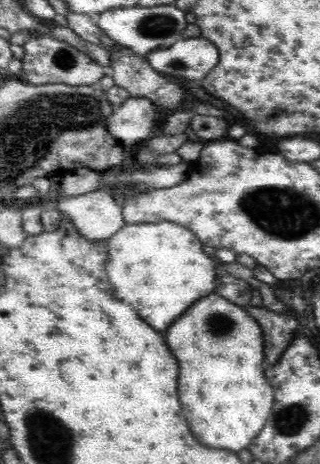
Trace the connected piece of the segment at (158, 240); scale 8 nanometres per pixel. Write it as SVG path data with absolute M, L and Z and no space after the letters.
M175 222L125 224L124 228L107 240L106 274L110 278L110 284L114 286L114 296L130 304L138 312L138 316L154 330L166 330L196 300L215 292L216 276L220 274L220 270L205 253L204 247L203 242L191 230Z

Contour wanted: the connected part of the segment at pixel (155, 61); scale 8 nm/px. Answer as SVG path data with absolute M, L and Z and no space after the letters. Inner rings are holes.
M194 37L179 40L168 48L150 50L144 54L146 61L158 72L164 72L170 76L182 76L186 80L199 81L212 71L219 62L218 47L204 37Z

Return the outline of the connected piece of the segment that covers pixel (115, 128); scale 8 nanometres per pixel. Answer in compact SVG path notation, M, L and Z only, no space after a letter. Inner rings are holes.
M130 96L124 104L113 107L106 130L123 146L140 145L153 135L156 120L157 112L150 100Z

